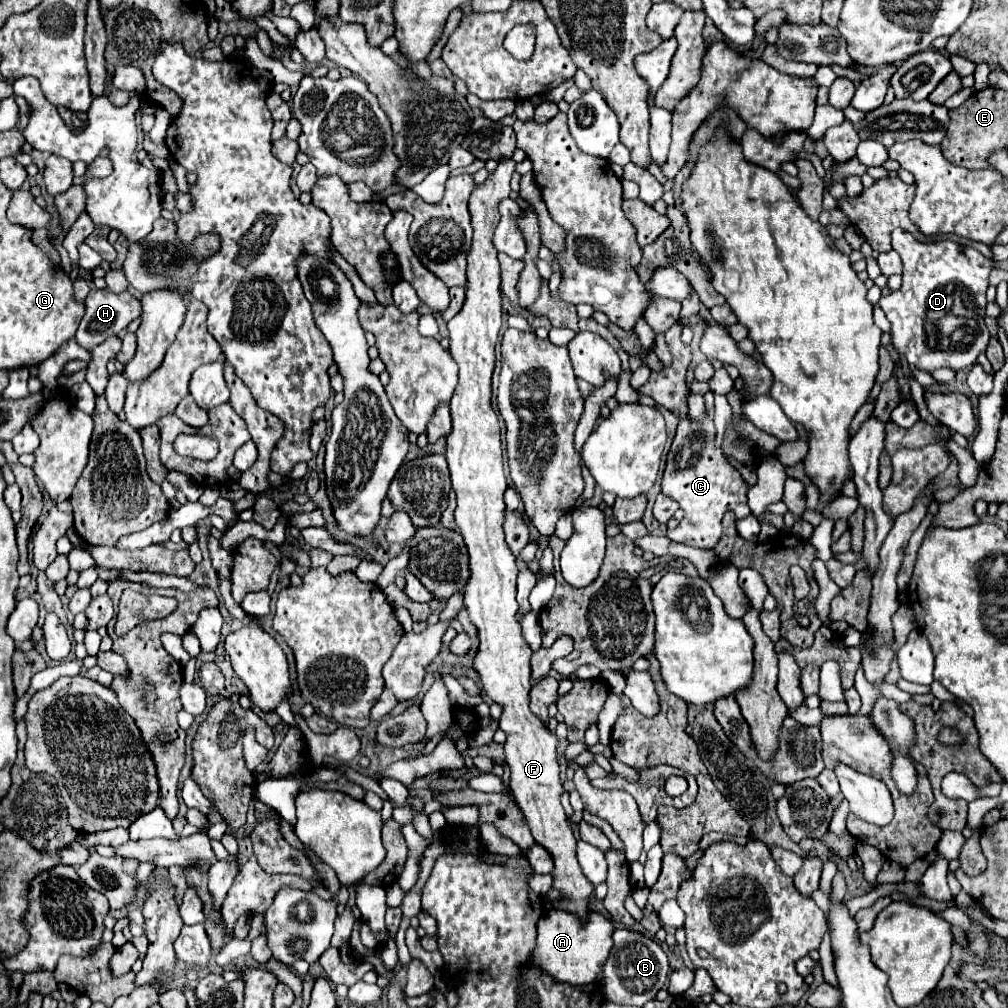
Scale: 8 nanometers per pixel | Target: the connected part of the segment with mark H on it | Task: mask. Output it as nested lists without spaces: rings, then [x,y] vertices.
[[[91,289],[75,339],[81,347],[93,349],[107,337],[119,335],[139,315],[141,303],[129,291],[109,293],[107,289]]]

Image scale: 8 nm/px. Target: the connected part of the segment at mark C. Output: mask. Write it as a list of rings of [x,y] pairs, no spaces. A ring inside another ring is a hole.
[[[713,409],[709,411],[709,417],[703,421],[695,419],[679,421],[677,435],[667,455],[667,467],[661,481],[661,493],[677,501],[679,507],[685,511],[681,523],[673,531],[667,531],[667,537],[675,543],[683,543],[697,549],[715,547],[717,539],[721,537],[721,519],[725,511],[735,511],[737,519],[741,519],[743,515],[751,515],[745,495],[749,485],[743,481],[741,473],[725,461],[723,451],[717,449],[713,441],[715,441]]]

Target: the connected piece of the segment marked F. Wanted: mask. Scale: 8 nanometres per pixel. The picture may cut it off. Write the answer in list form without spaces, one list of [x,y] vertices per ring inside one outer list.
[[[501,159],[497,169],[489,177],[475,185],[469,197],[469,213],[473,227],[473,241],[467,255],[467,299],[465,307],[447,323],[449,329],[449,353],[453,355],[459,367],[459,385],[451,399],[451,417],[453,431],[447,437],[447,463],[451,471],[453,489],[457,493],[455,523],[457,531],[463,535],[469,557],[471,557],[471,579],[465,587],[465,607],[469,619],[479,629],[479,651],[475,657],[475,671],[479,673],[485,695],[503,707],[499,729],[505,731],[505,761],[511,767],[511,793],[519,805],[527,827],[541,847],[545,847],[553,857],[553,889],[561,893],[561,899],[547,901],[545,907],[569,911],[579,917],[581,923],[589,917],[589,897],[593,885],[585,879],[575,853],[575,837],[571,823],[561,807],[561,779],[559,765],[555,759],[557,737],[555,733],[529,709],[529,691],[531,691],[531,649],[521,633],[521,625],[515,619],[517,601],[515,601],[515,583],[517,583],[517,565],[515,557],[505,543],[503,521],[505,521],[505,501],[503,493],[507,489],[503,473],[503,451],[499,439],[499,419],[491,407],[491,373],[495,367],[495,345],[501,327],[501,289],[499,289],[499,263],[497,249],[493,247],[493,231],[499,219],[499,203],[509,197],[509,181],[515,171],[513,159]]]

